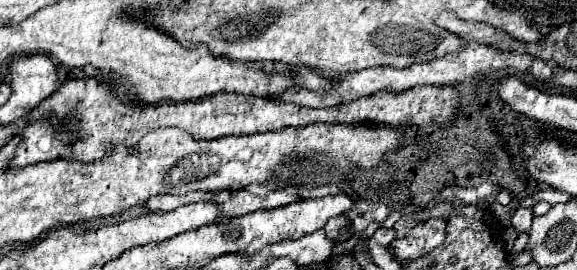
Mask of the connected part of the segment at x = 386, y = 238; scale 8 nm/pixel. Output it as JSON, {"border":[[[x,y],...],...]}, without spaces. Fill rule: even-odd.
{"border":[[[380,227],[380,229],[374,233],[374,239],[378,241],[378,245],[386,247],[390,241],[396,239],[396,231],[394,231],[394,229],[384,229],[384,227]]]}

